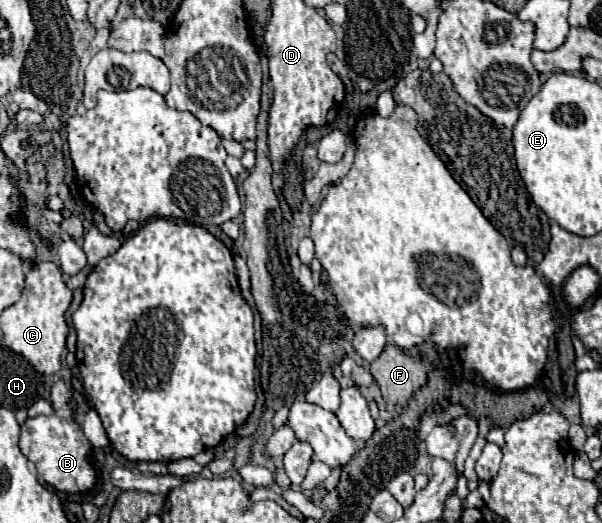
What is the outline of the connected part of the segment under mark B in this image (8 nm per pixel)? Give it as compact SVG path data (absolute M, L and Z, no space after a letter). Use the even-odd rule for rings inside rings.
M60 380L58 384L54 384L54 388L52 388L52 406L54 406L52 416L28 418L22 424L20 450L28 460L32 460L36 464L42 484L50 484L56 490L66 490L66 492L90 490L96 482L96 472L88 462L88 454L90 454L92 446L86 440L86 436L82 434L82 428L72 418L70 382Z

